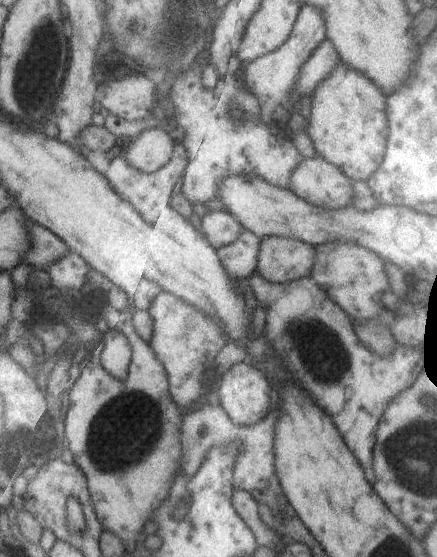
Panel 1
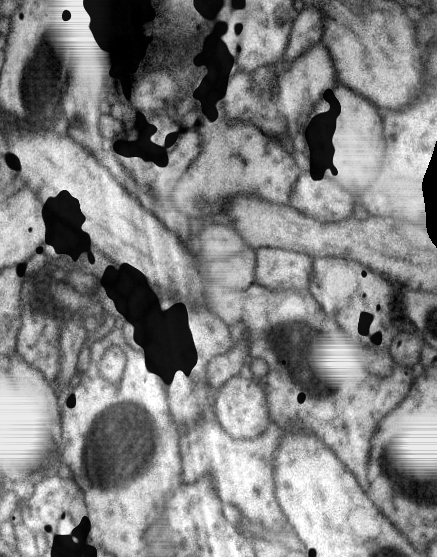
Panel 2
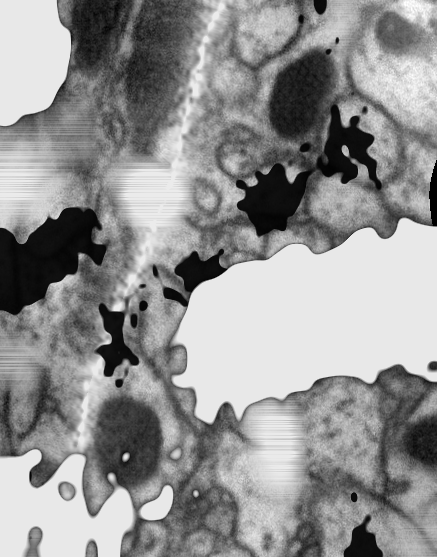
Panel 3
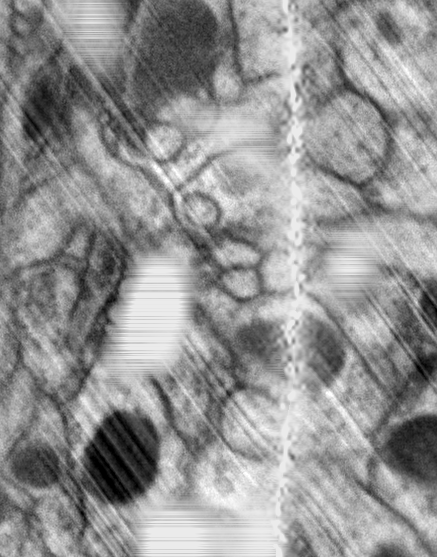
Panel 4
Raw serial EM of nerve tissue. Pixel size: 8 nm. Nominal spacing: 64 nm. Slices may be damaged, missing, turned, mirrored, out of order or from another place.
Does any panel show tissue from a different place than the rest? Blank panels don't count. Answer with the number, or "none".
none

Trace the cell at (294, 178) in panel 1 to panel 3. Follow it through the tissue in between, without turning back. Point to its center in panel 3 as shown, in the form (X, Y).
(345, 210)

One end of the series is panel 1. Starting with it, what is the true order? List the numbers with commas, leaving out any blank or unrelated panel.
1, 2, 4, 3

